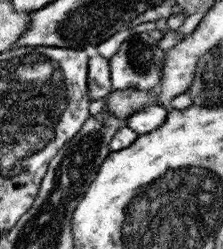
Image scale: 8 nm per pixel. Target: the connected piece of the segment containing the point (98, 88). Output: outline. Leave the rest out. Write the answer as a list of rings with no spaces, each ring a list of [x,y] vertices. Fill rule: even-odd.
[[[87,46],[90,56],[88,62],[88,86],[92,101],[109,96],[113,91],[111,84],[111,66],[109,59],[101,56],[97,46]]]

